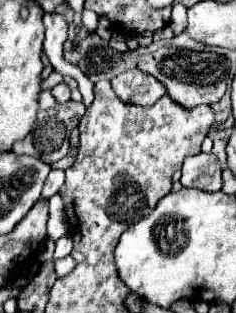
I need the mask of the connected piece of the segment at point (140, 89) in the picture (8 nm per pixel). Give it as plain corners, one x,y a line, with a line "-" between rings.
137,68
118,74
110,80
110,84
120,100
140,106
150,106
156,102
156,98
166,94
160,80

